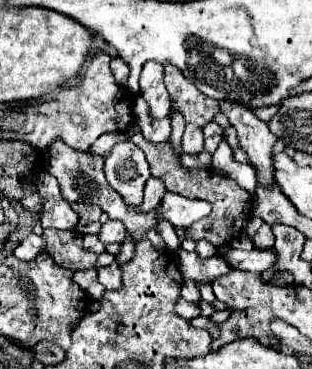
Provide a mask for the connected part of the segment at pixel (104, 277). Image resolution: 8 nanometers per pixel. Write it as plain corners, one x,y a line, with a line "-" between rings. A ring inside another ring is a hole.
113,262
111,266
105,266
105,268
99,268
99,282
107,288
107,290
117,290
121,286
121,264
119,262

